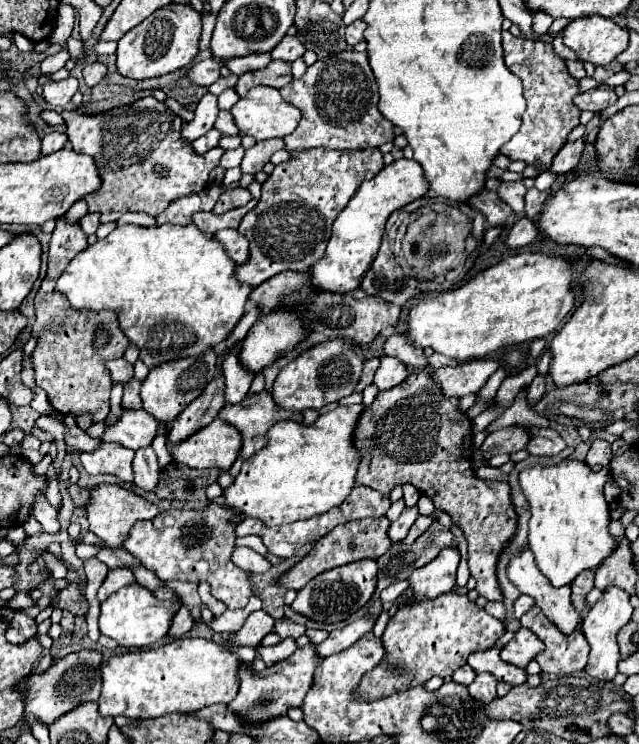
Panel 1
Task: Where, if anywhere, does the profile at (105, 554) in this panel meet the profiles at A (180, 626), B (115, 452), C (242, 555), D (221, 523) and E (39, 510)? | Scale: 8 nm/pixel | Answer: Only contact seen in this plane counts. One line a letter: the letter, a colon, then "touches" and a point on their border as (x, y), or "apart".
A: apart
B: apart
C: apart
D: touches (132, 555)
E: apart

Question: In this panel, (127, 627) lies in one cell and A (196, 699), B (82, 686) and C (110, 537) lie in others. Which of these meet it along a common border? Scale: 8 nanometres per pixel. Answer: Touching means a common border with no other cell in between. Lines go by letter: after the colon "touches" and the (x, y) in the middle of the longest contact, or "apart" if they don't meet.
A: touches (143, 649)
B: apart
C: apart

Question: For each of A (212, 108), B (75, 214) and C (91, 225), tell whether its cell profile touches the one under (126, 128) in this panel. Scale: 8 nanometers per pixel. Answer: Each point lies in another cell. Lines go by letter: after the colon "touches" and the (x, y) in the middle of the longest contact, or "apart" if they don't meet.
A: touches (182, 136)
B: touches (87, 204)
C: touches (97, 212)

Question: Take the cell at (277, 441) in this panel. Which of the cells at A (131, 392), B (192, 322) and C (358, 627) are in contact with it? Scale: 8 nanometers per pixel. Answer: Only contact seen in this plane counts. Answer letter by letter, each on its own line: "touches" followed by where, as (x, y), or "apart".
A: apart
B: apart
C: apart

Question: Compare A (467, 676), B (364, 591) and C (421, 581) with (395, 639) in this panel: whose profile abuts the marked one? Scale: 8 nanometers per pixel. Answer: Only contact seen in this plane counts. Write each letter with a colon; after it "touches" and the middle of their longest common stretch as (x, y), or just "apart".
A: touches (458, 668)
B: apart
C: touches (436, 596)

